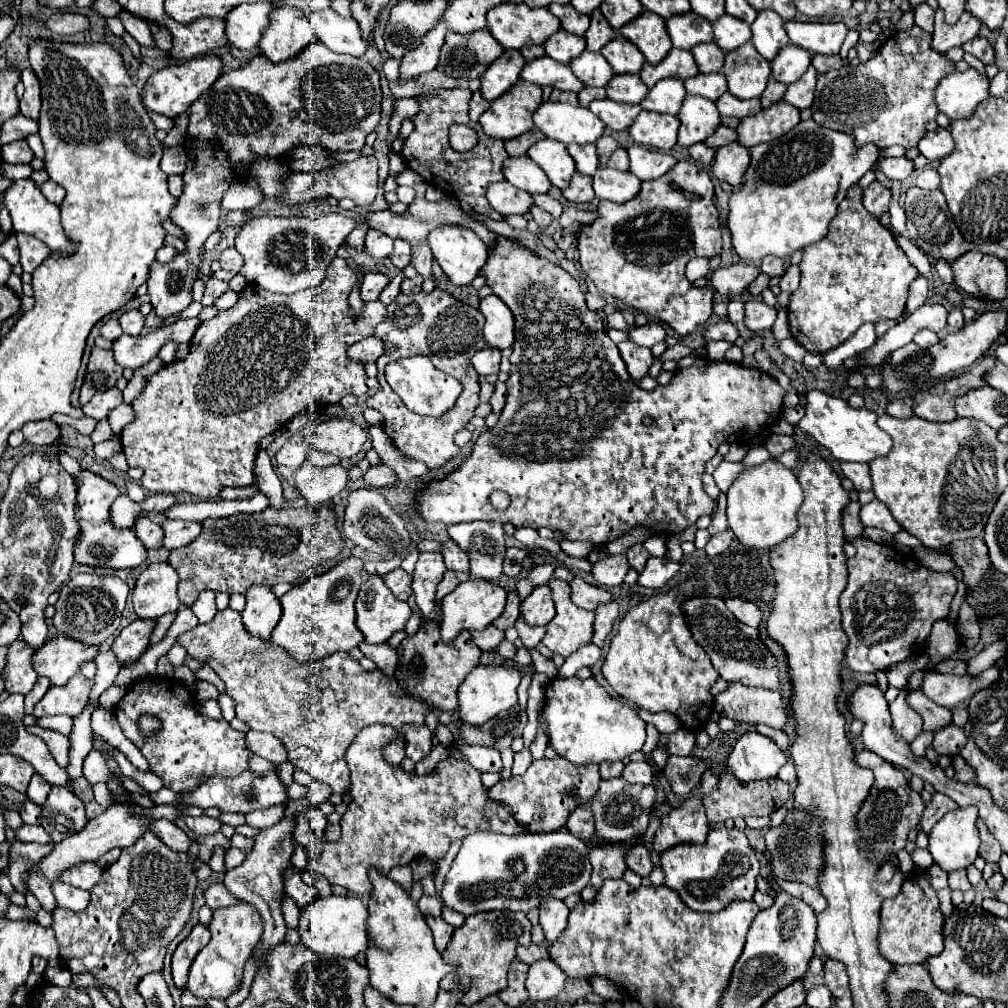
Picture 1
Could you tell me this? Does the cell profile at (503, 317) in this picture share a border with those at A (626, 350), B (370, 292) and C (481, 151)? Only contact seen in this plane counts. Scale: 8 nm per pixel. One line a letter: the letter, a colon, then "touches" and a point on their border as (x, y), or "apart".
A: apart
B: apart
C: apart

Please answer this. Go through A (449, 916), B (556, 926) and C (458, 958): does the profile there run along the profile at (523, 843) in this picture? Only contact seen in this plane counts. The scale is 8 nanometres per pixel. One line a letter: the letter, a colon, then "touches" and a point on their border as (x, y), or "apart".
A: touches (454, 910)
B: touches (550, 898)
C: touches (498, 910)

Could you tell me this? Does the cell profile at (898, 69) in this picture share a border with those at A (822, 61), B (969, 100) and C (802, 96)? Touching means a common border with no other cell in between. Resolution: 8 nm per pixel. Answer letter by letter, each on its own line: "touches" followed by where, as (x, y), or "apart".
A: touches (830, 70)
B: touches (937, 86)
C: touches (814, 90)

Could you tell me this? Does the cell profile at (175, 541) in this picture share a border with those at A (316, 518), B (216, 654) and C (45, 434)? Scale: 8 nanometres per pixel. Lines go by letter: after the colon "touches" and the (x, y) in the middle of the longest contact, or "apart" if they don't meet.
A: touches (190, 542)
B: apart
C: apart

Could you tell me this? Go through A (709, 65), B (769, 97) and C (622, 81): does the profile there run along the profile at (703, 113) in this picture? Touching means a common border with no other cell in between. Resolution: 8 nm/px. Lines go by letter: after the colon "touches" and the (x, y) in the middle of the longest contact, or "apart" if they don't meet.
A: apart
B: apart
C: apart

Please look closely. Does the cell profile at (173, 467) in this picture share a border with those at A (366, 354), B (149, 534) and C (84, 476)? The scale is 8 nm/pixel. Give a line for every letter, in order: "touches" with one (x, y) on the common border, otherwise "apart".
A: touches (351, 345)
B: apart
C: apart

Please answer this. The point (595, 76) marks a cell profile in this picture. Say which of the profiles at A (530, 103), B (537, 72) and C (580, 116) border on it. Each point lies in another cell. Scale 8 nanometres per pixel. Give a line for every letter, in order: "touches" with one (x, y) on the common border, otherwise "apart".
A: apart
B: touches (575, 75)
C: apart

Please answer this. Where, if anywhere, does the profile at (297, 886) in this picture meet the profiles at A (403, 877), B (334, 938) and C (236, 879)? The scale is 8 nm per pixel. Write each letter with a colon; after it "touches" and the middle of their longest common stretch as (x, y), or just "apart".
A: apart
B: touches (310, 904)
C: touches (283, 879)

